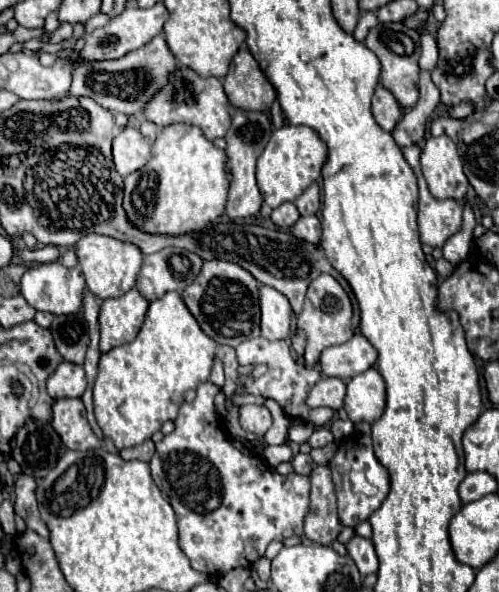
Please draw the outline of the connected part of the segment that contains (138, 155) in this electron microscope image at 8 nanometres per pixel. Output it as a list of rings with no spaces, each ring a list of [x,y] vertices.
[[[123,127],[113,139],[113,163],[119,175],[129,175],[149,161],[151,145],[137,127]]]

